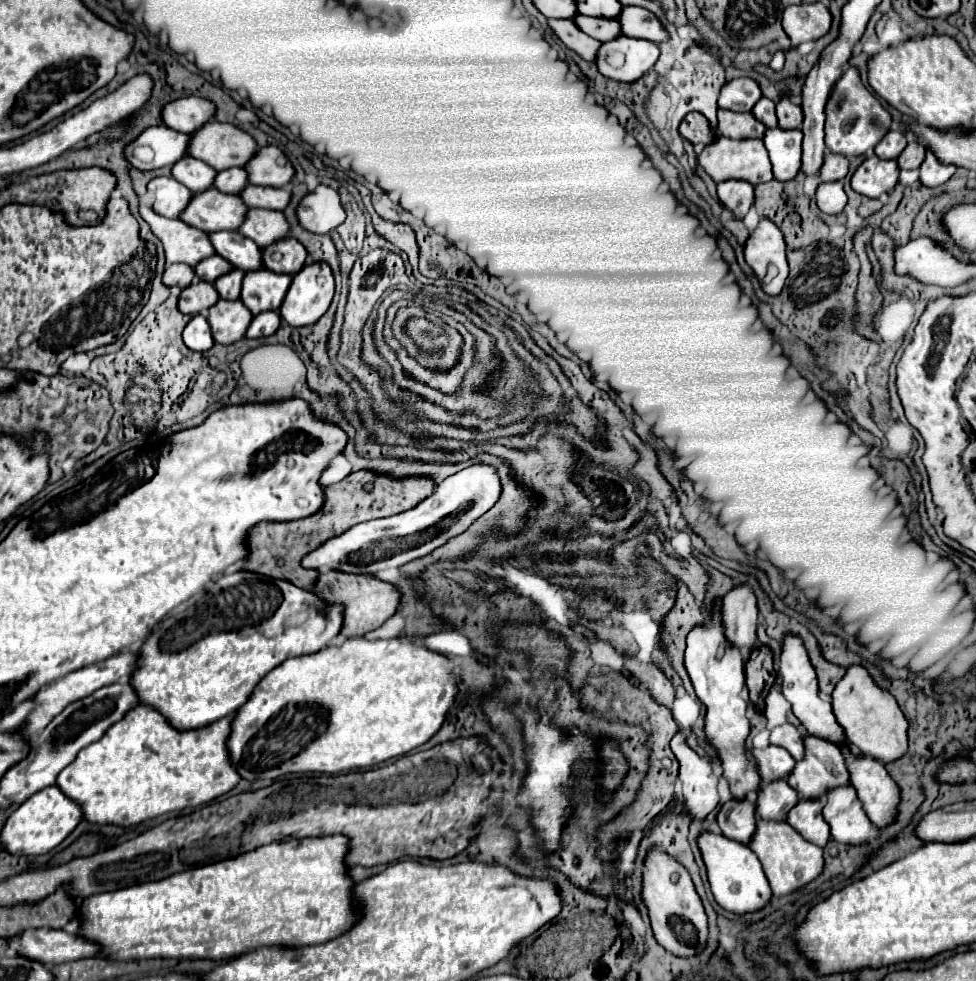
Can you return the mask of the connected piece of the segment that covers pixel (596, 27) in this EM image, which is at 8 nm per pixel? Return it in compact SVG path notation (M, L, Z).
M576 16L574 18L576 26L584 30L588 36L600 40L600 42L610 42L618 36L622 36L620 22L616 18L594 18L594 16Z

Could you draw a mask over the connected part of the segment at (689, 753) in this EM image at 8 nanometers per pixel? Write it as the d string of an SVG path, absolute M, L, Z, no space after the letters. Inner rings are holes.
M680 734L672 738L670 746L680 762L680 798L684 800L682 814L690 820L704 820L720 804L716 790L718 778L712 764L700 758Z

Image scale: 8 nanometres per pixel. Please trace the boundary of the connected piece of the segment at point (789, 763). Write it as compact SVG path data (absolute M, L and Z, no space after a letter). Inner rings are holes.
M768 746L764 750L752 750L758 764L758 772L764 784L774 780L786 780L796 766L796 760L780 746Z

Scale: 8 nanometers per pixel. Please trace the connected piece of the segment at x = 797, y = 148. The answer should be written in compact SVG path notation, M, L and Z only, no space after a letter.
M780 126L768 128L764 144L772 158L772 172L776 180L792 180L802 166L802 130L784 130Z

